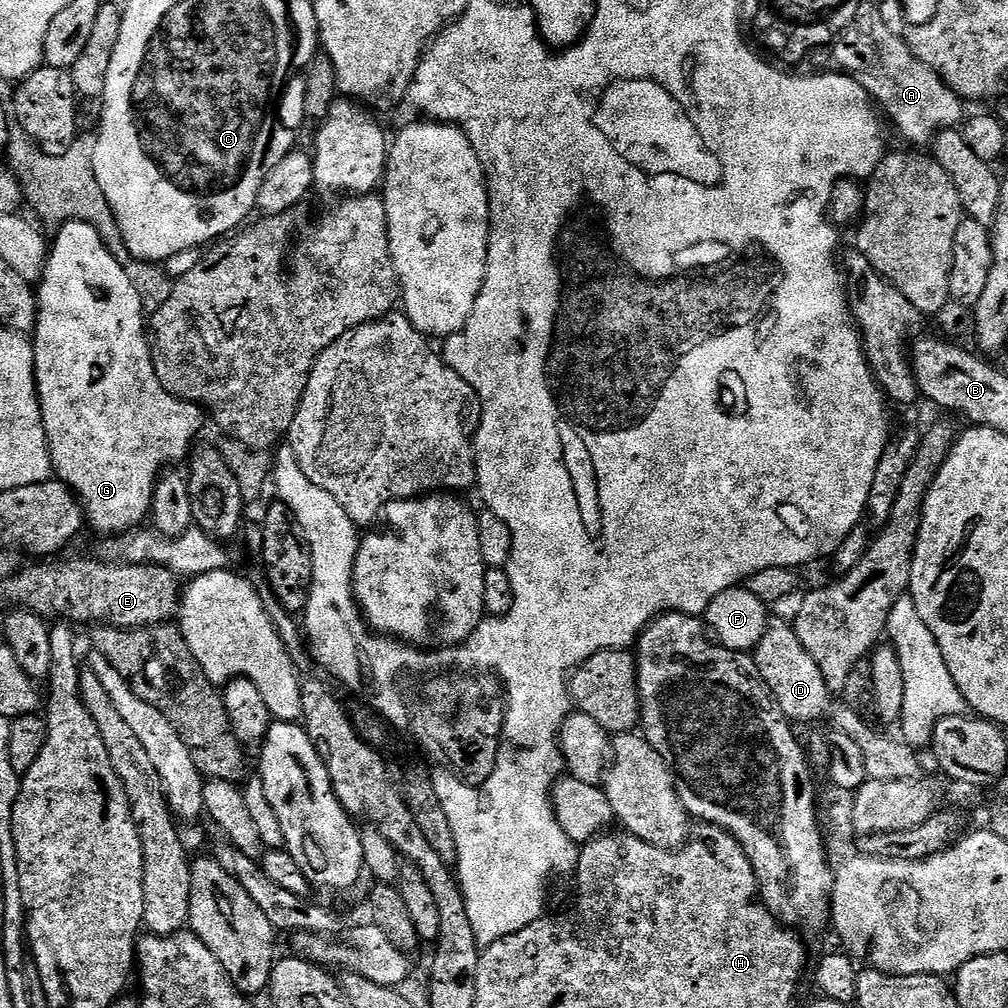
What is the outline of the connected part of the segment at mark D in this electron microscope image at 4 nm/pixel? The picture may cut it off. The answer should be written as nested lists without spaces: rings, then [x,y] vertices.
[[[773,619],[768,629],[762,634],[762,640],[756,644],[754,659],[758,666],[758,674],[771,690],[772,697],[778,702],[789,721],[802,720],[808,724],[811,720],[820,720],[832,712],[833,689],[829,688],[826,678],[822,678],[822,670],[818,670],[818,662],[810,658],[806,646],[798,638],[795,627],[791,623]]]

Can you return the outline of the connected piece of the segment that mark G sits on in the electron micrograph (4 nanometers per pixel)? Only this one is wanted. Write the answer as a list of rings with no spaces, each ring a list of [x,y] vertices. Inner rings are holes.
[[[70,221],[59,225],[55,233],[56,241],[50,244],[48,261],[44,267],[44,279],[38,285],[36,294],[36,322],[34,325],[34,347],[36,350],[36,392],[40,395],[40,409],[42,410],[42,422],[48,439],[48,449],[52,455],[52,470],[55,479],[61,482],[78,497],[84,507],[84,514],[89,525],[92,524],[100,534],[119,534],[133,531],[149,519],[152,510],[152,499],[156,489],[156,481],[160,479],[162,470],[169,466],[176,466],[179,460],[187,461],[193,451],[192,443],[200,432],[200,415],[202,409],[199,404],[189,404],[187,400],[180,400],[177,396],[171,396],[158,382],[158,374],[154,370],[152,361],[152,349],[150,336],[146,331],[146,315],[144,313],[143,300],[138,291],[130,282],[126,270],[118,264],[114,255],[102,242],[98,230],[94,226],[82,221]]]

